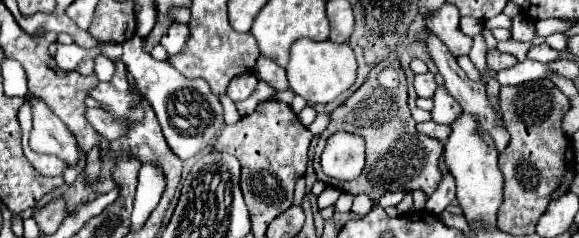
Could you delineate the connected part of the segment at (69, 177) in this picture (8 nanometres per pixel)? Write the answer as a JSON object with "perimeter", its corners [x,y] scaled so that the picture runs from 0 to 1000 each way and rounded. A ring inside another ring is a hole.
{"perimeter":[[[136,618],[135,639],[138,672],[133,693],[126,702],[116,702],[109,727],[111,761],[119,782],[123,782],[130,765],[133,739],[140,727],[149,689],[149,647],[143,643],[143,634]]]}

